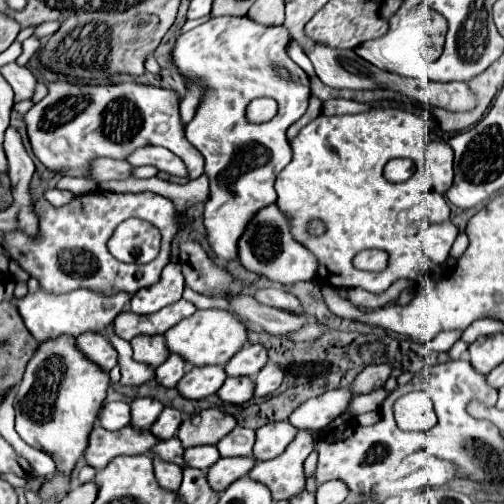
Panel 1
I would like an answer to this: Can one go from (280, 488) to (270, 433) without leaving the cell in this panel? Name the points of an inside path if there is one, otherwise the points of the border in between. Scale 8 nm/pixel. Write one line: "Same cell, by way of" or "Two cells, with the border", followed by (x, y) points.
Two cells, with the border (258, 461), (272, 460), (280, 456), (300, 431)

